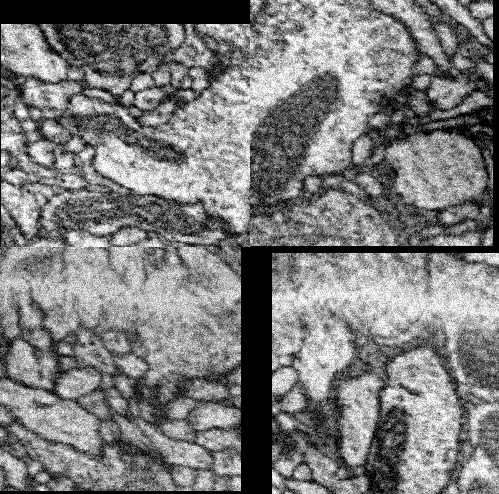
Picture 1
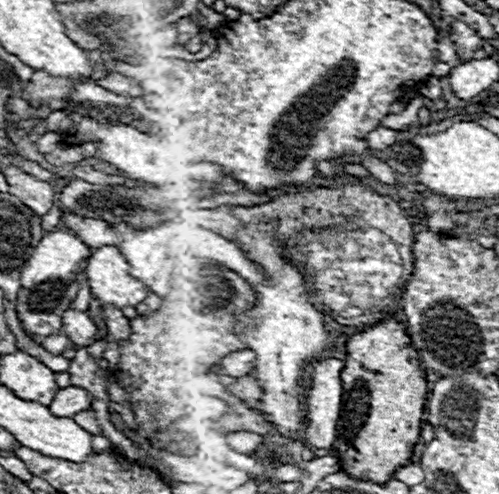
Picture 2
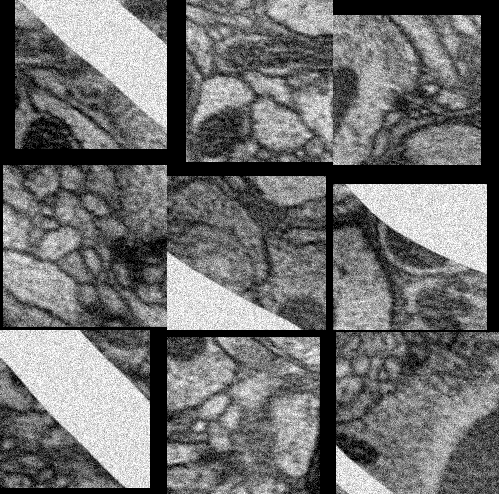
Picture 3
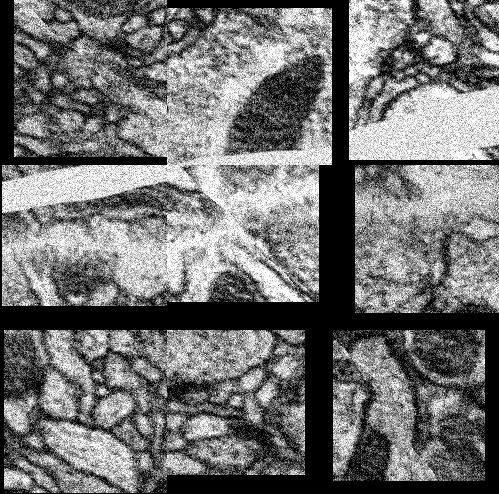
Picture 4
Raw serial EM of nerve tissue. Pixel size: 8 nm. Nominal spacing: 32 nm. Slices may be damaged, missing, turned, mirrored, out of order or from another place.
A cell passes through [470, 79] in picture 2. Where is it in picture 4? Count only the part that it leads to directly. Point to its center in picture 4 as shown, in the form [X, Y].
[438, 51]

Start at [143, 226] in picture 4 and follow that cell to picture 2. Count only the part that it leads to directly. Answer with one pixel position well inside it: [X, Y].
[142, 216]

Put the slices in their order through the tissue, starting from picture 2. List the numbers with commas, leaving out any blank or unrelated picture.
2, 1, 3, 4

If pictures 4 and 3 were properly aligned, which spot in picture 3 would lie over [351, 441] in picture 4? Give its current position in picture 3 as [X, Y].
[311, 441]

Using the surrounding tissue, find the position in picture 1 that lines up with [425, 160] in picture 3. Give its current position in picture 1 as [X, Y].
[397, 177]

